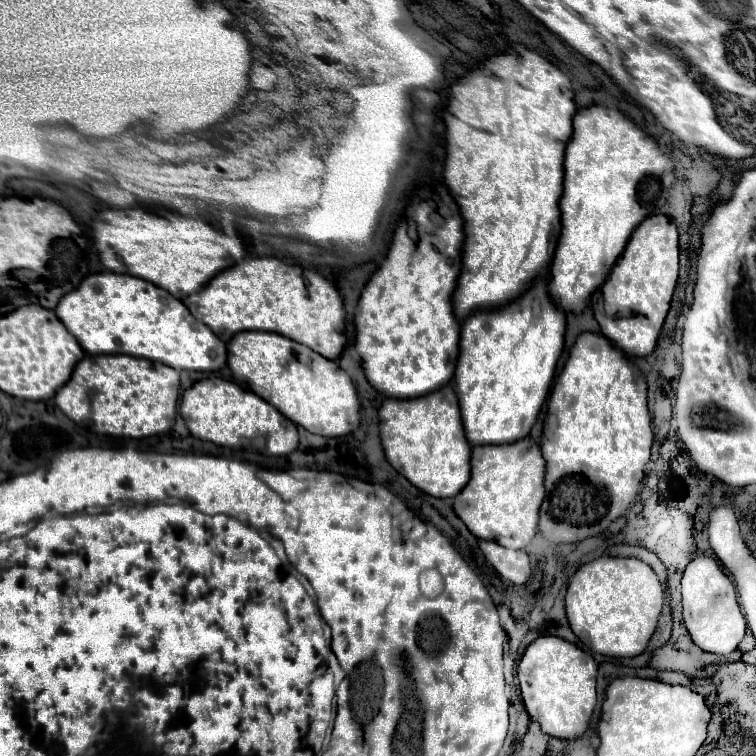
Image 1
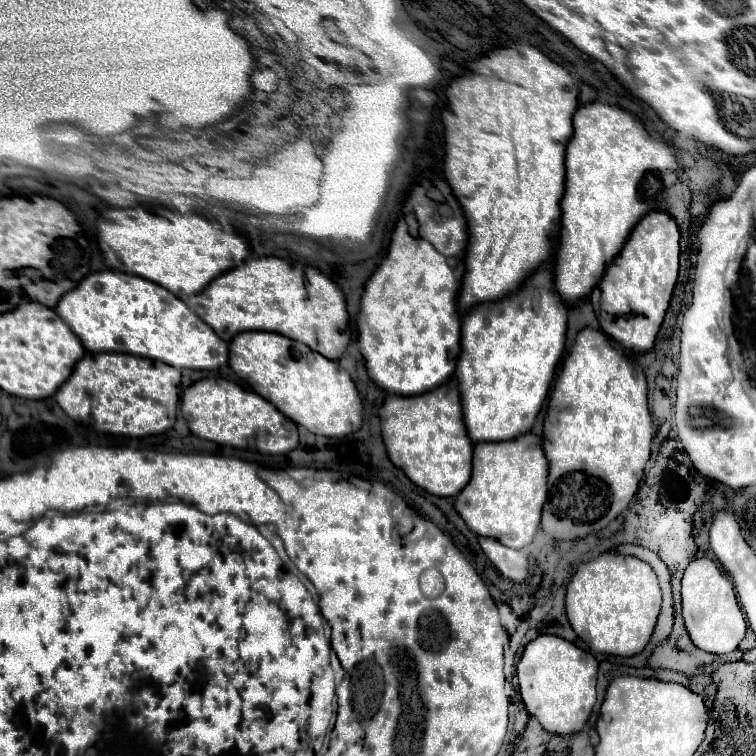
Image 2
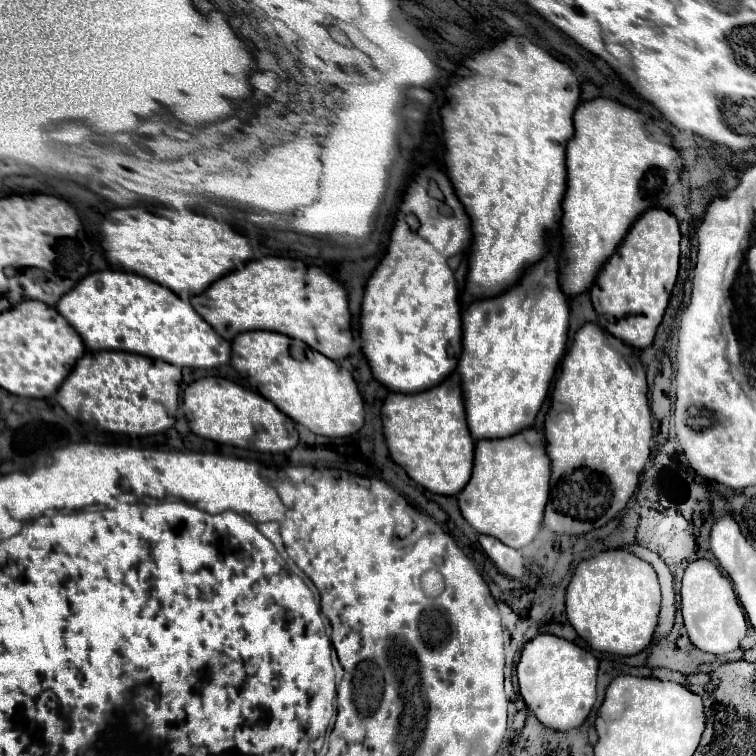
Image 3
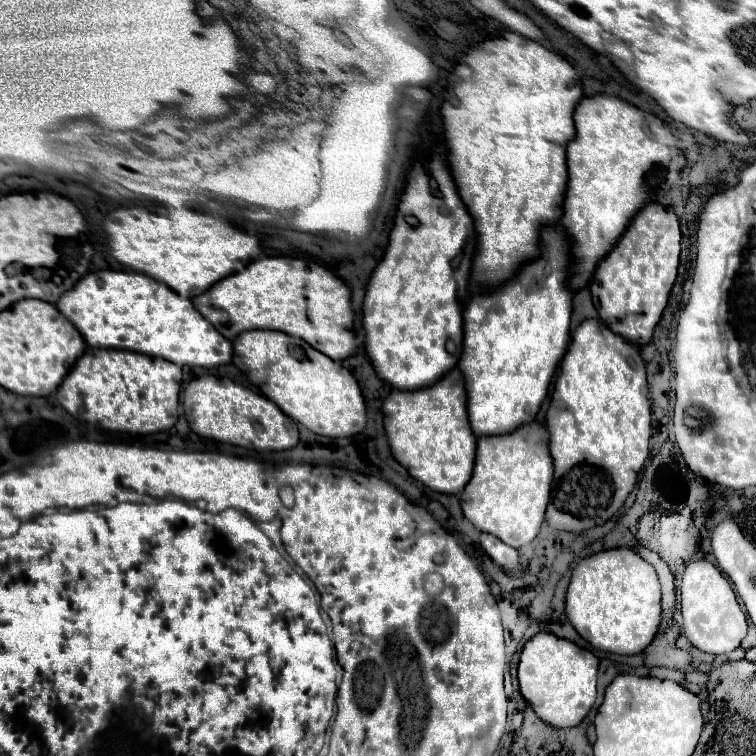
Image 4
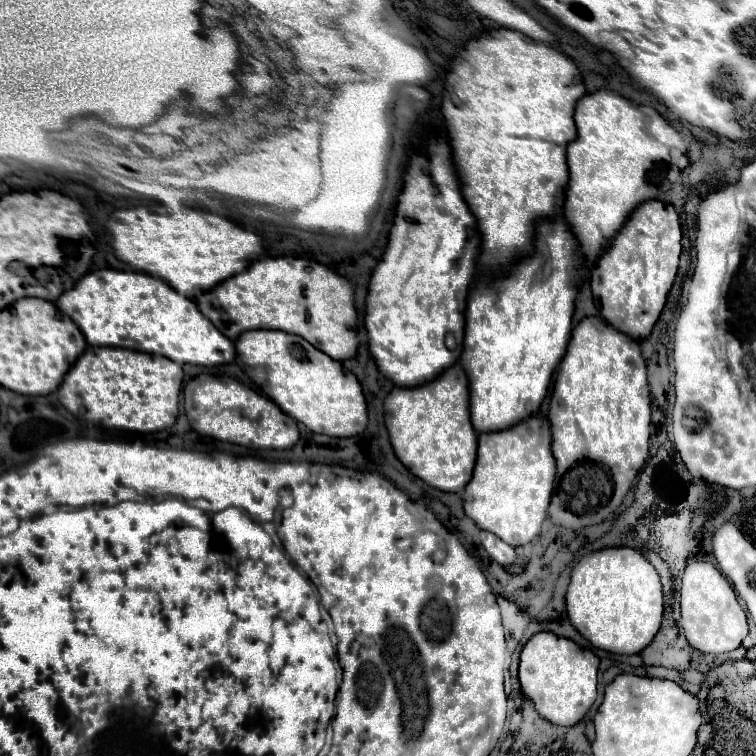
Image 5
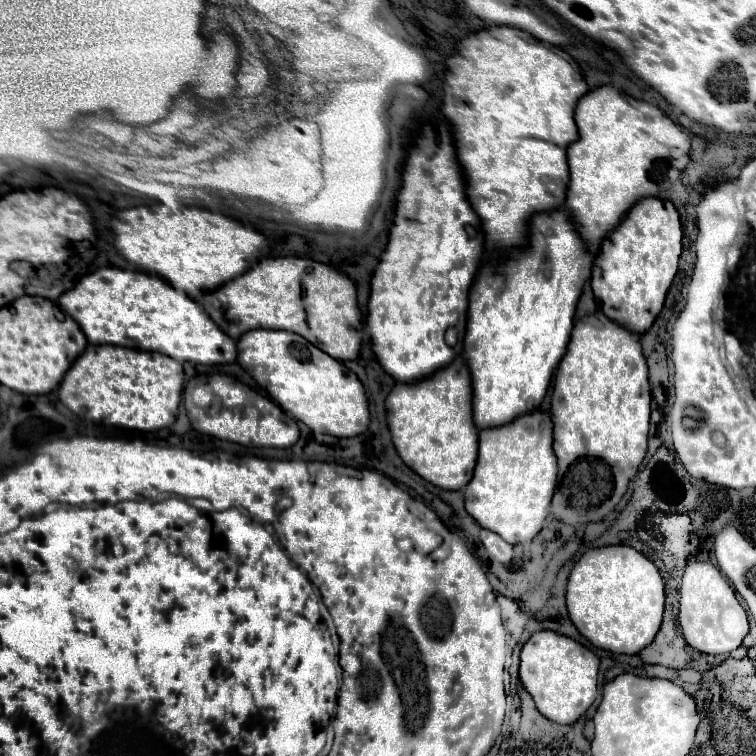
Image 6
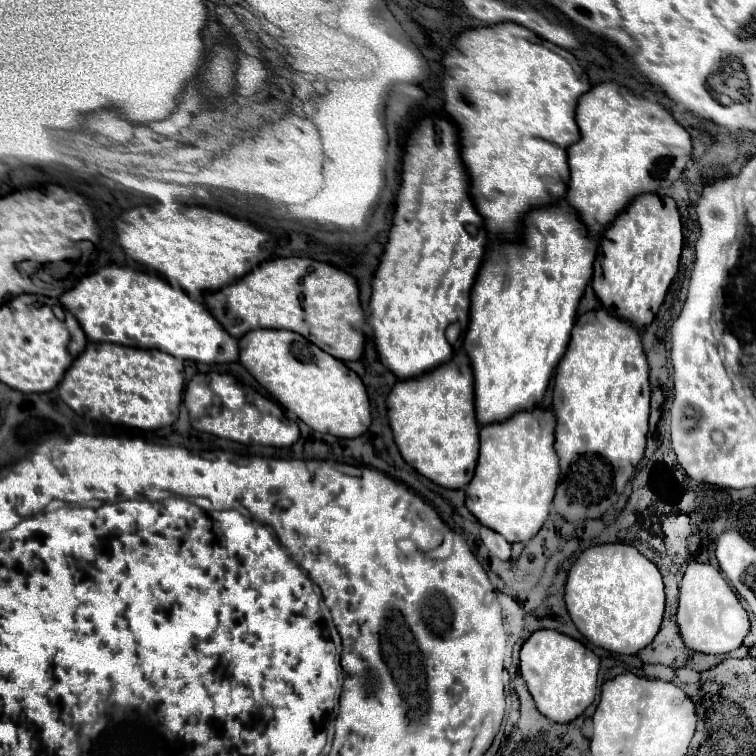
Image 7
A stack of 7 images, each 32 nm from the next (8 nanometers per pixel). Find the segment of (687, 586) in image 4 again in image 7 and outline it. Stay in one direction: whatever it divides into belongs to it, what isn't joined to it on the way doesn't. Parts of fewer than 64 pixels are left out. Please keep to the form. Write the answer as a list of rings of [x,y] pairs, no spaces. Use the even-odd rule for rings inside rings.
[[[692,562],[688,564],[682,584],[676,622],[686,648],[702,654],[728,654],[742,646],[744,636],[750,630],[750,620],[736,594],[712,564]]]

